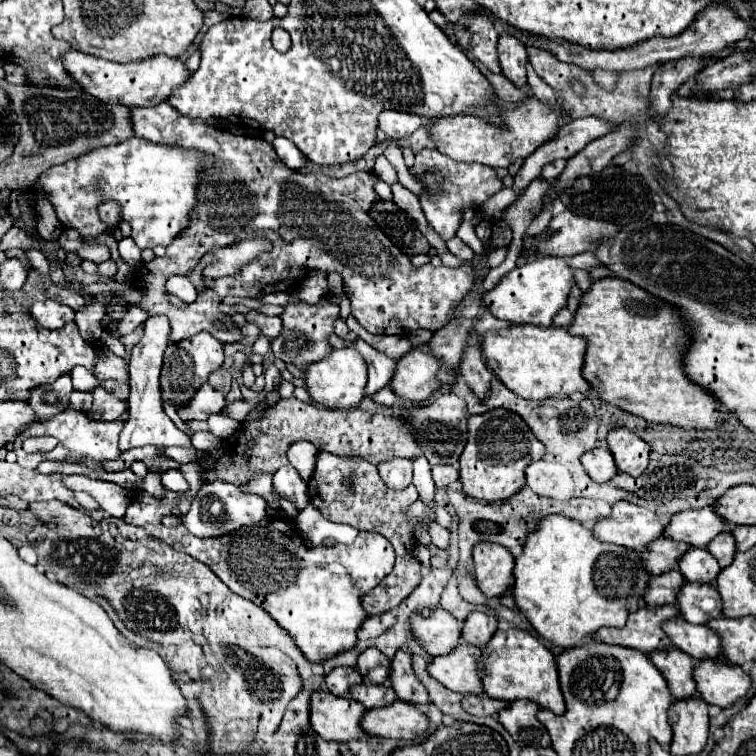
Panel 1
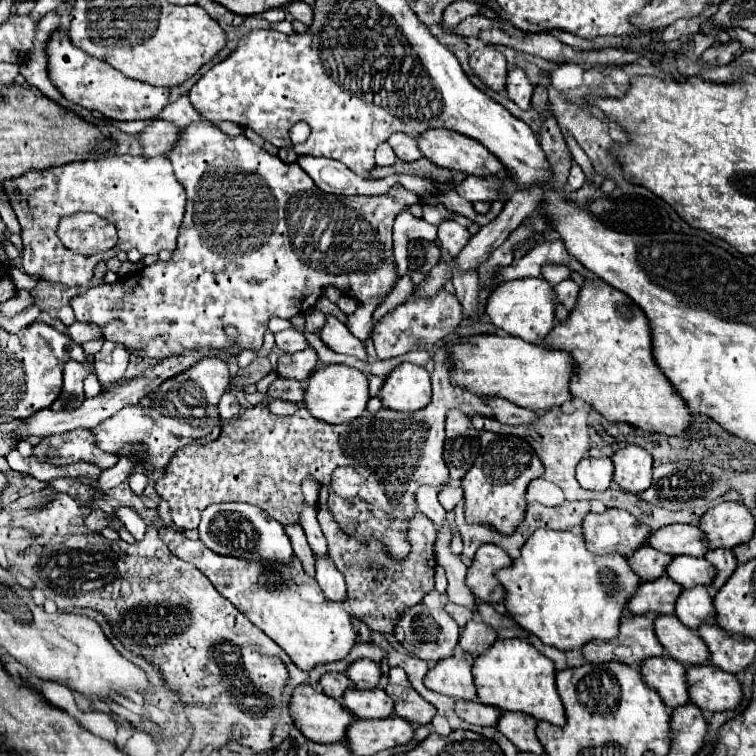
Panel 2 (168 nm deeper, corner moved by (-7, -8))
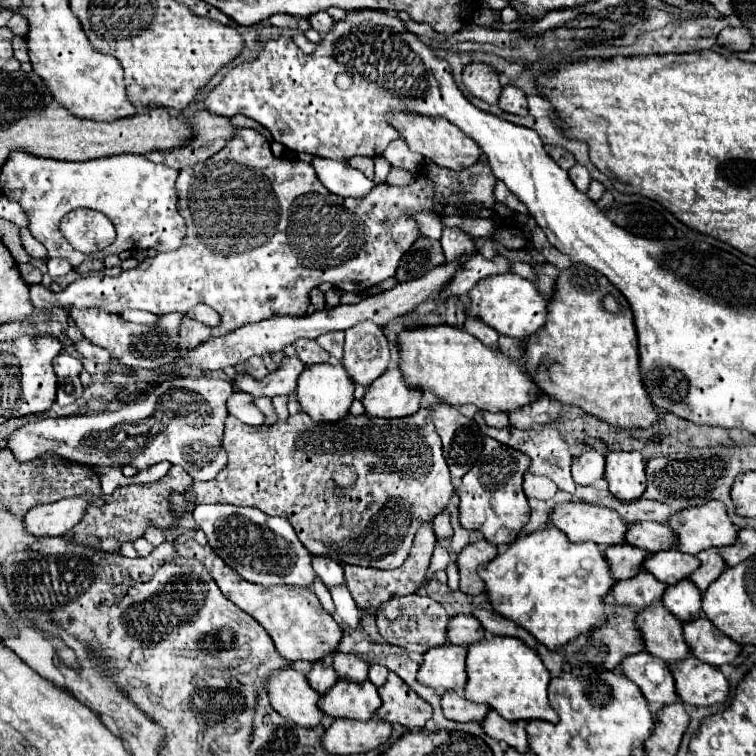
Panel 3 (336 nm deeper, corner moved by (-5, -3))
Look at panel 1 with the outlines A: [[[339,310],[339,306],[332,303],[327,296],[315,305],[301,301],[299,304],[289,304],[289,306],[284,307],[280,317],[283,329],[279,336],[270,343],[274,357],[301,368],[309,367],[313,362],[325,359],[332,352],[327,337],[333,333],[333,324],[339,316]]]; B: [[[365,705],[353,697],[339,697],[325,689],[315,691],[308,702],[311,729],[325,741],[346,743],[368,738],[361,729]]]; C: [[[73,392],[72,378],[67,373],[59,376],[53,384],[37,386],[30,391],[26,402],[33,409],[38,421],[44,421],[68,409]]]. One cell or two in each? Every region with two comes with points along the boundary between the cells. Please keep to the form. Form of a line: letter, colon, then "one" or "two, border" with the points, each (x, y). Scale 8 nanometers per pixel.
A: one
B: one
C: one

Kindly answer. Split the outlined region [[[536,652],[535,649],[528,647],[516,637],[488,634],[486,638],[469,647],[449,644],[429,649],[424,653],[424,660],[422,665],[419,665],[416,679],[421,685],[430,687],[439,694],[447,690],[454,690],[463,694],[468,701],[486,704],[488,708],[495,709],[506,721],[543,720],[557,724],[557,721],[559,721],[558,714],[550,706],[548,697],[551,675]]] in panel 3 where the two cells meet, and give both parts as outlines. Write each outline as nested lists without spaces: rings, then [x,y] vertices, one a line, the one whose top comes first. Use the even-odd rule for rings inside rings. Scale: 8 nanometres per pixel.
[[[488,634],[467,647],[467,674],[463,696],[474,703],[495,709],[506,721],[543,720],[557,724],[558,714],[549,703],[551,675],[535,649],[516,637]]]
[[[449,644],[429,649],[419,665],[418,683],[439,694],[447,690],[463,694],[467,680],[466,656],[467,647],[464,646]]]

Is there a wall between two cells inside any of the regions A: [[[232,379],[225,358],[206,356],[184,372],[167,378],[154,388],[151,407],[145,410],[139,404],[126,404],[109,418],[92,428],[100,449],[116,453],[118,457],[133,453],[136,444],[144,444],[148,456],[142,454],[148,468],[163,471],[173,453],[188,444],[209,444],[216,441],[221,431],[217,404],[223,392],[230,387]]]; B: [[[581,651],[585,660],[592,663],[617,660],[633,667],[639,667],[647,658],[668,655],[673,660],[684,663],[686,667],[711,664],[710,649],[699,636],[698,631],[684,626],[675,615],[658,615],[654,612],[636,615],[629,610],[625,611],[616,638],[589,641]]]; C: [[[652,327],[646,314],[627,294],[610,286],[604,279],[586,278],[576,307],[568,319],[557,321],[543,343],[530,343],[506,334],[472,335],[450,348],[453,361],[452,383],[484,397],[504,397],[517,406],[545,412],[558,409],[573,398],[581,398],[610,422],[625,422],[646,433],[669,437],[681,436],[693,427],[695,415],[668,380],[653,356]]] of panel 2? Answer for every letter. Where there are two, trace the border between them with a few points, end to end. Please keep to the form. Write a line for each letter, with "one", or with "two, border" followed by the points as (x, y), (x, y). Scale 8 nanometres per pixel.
A: one
B: two, border (658, 615), (655, 618), (653, 629), (657, 640), (663, 647), (664, 655)
C: two, border (543, 344), (552, 348), (563, 349), (571, 356), (575, 371), (568, 387), (573, 397)

